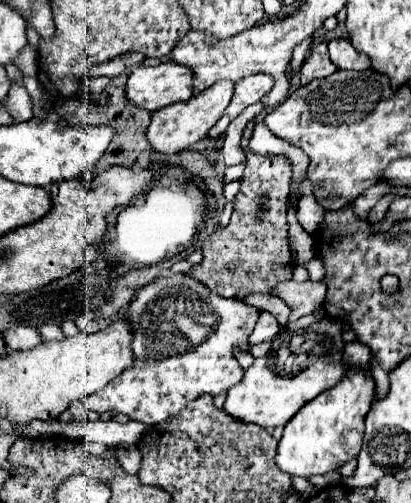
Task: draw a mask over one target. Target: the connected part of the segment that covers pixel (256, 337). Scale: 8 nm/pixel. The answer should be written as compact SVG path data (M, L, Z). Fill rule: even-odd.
M261 312L257 324L255 324L255 330L251 334L251 344L259 344L263 340L273 340L279 332L279 326L275 322L275 318L269 318L267 312Z

